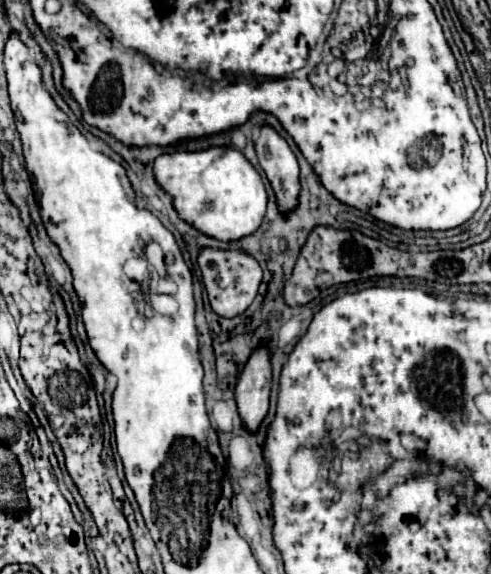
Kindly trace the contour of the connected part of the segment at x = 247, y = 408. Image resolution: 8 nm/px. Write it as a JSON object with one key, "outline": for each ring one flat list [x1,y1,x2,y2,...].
{"outline":[[267,347,253,351,247,361,239,383,235,387,235,401,247,433,257,433,269,413,269,387,271,387,271,353]]}

